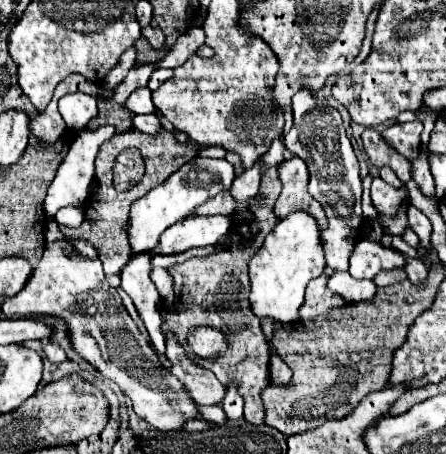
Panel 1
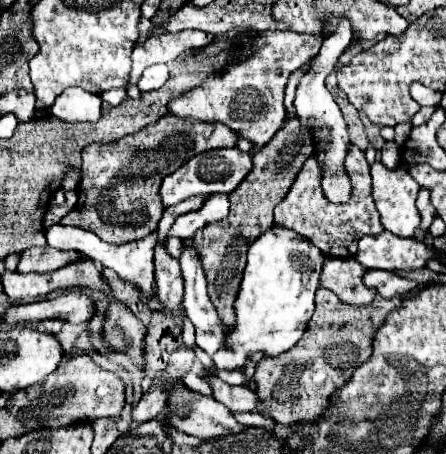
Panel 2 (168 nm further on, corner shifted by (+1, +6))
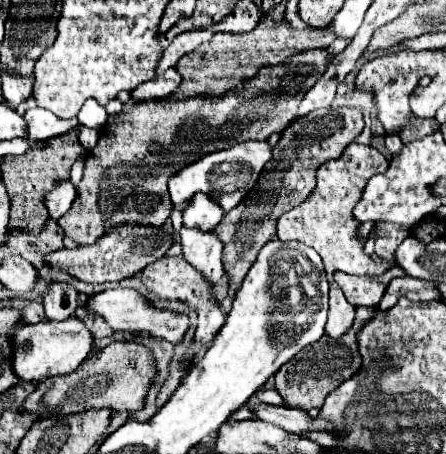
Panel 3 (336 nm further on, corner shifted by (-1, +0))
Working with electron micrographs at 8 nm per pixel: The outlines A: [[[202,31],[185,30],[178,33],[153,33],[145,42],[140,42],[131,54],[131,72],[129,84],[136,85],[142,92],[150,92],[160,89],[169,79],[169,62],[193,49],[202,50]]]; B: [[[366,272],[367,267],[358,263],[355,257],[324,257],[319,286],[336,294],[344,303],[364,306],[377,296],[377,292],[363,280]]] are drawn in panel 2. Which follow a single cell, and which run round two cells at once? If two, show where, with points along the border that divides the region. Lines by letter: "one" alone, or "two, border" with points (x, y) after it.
A: two, border (167, 65), (165, 63), (149, 65), (141, 73), (137, 83)
B: one

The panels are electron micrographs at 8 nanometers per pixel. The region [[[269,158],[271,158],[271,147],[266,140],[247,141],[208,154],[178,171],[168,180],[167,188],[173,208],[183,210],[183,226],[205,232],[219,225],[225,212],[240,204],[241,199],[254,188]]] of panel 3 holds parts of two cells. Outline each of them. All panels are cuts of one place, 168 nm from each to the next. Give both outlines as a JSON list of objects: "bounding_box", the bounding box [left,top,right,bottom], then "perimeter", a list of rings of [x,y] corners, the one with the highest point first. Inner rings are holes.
[{"bounding_box":[167,140,271,212],"perimeter":[[[264,140],[247,141],[197,159],[168,180],[167,188],[173,208],[186,208],[194,195],[206,194],[209,199],[212,199],[212,202],[220,205],[224,212],[231,211],[254,188],[264,164],[268,163],[269,158],[271,158],[271,147]]]},{"bounding_box":[183,194,224,231],"perimeter":[[[196,194],[186,208],[183,208],[183,226],[197,231],[211,231],[224,218],[224,210],[216,202],[212,202],[206,194]]]}]

